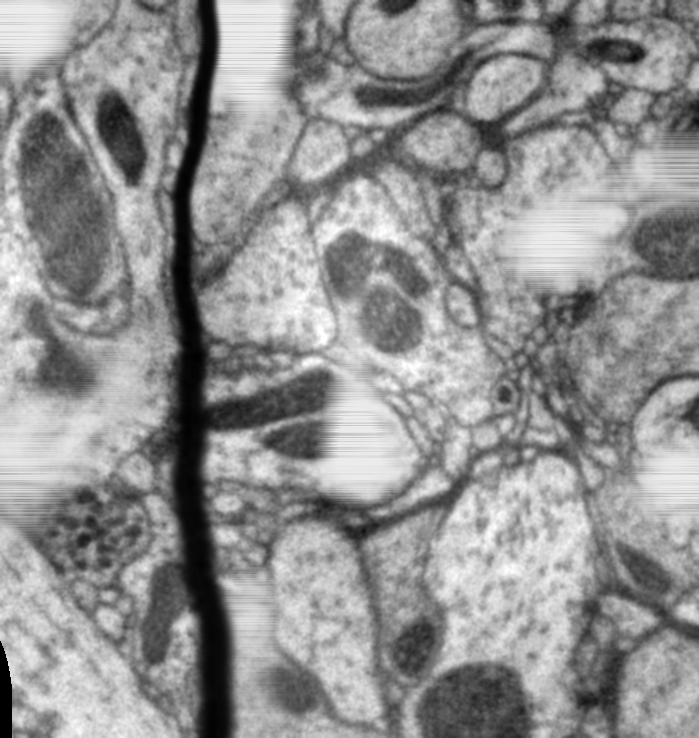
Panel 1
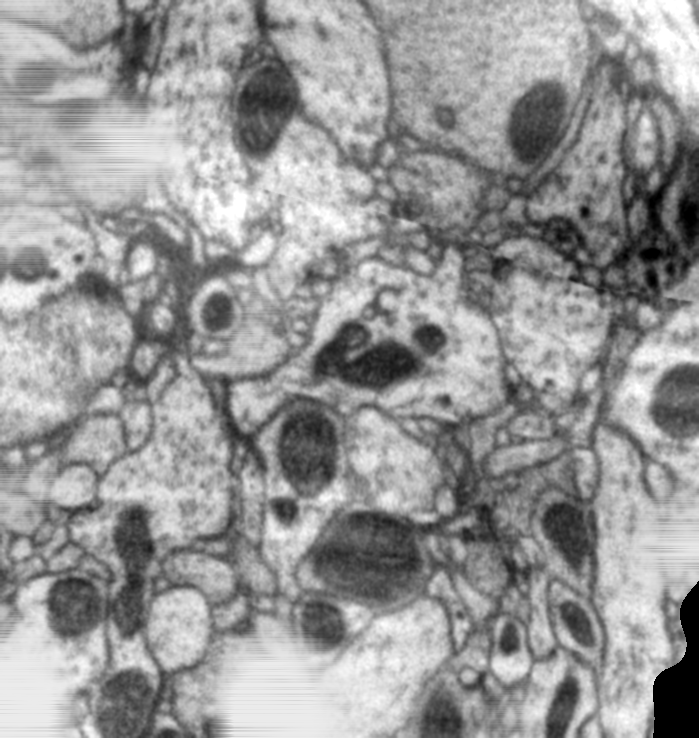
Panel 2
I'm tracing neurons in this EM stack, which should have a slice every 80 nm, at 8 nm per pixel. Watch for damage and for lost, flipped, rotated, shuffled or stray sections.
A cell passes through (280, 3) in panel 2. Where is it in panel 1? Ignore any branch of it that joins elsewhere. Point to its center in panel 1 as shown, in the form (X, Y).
(321, 621)

